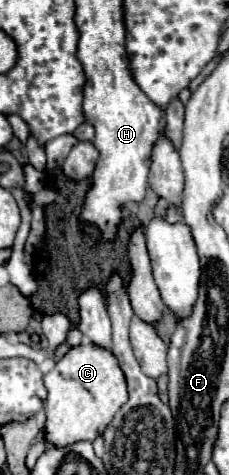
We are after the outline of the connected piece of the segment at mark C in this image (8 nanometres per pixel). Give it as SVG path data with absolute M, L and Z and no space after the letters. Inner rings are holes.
M94 344L72 348L48 374L44 374L48 390L44 404L44 438L48 446L64 448L80 440L94 442L110 424L118 408L128 400L126 380L110 350Z

